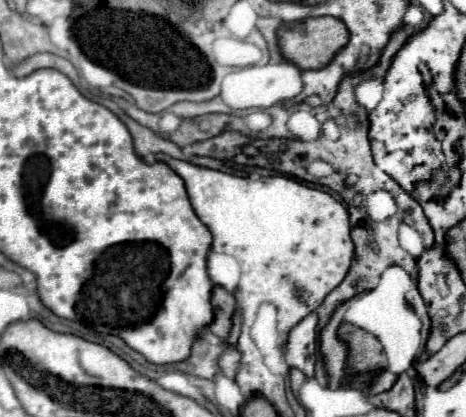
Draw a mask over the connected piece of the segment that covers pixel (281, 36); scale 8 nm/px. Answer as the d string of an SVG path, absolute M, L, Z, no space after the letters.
M304 18L304 20L296 20L296 22L284 22L278 32L278 48L280 48L280 56L288 62L292 62L294 66L302 68L302 70L316 70L326 66L334 54L346 46L348 42L348 30L346 26L336 20L336 18Z

